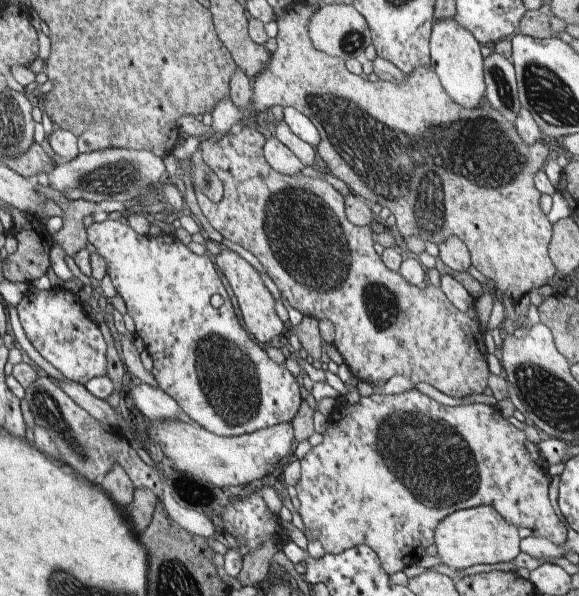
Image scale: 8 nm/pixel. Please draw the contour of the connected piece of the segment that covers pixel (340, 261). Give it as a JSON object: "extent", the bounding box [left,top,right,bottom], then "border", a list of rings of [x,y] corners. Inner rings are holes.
{"extent":[194,123,489,398],"border":[[[250,123],[243,127],[238,134],[231,132],[221,137],[209,136],[209,138],[201,141],[199,154],[202,154],[202,160],[204,160],[206,168],[210,168],[223,184],[223,197],[217,203],[210,201],[200,190],[194,190],[194,196],[210,224],[222,234],[223,238],[228,238],[228,240],[240,244],[240,246],[243,246],[256,256],[268,271],[269,277],[279,288],[284,302],[288,301],[292,307],[299,310],[303,315],[316,317],[320,321],[328,319],[334,323],[335,342],[333,345],[336,346],[338,352],[341,354],[351,374],[356,376],[358,380],[367,382],[376,389],[379,389],[392,376],[400,374],[410,379],[414,385],[418,384],[418,382],[426,382],[440,390],[440,392],[452,396],[452,398],[463,398],[472,393],[482,394],[484,388],[488,386],[489,370],[486,363],[488,353],[484,346],[485,332],[480,327],[475,305],[470,305],[470,308],[466,312],[462,312],[446,298],[440,287],[436,287],[430,283],[424,288],[418,288],[409,283],[399,271],[394,272],[390,270],[384,264],[382,257],[374,249],[375,238],[372,227],[370,225],[359,227],[348,220],[348,217],[345,215],[345,197],[330,183],[322,180],[322,178],[308,178],[308,176],[304,176],[301,172],[292,176],[279,173],[264,158],[264,142],[266,142],[266,138]]]}

